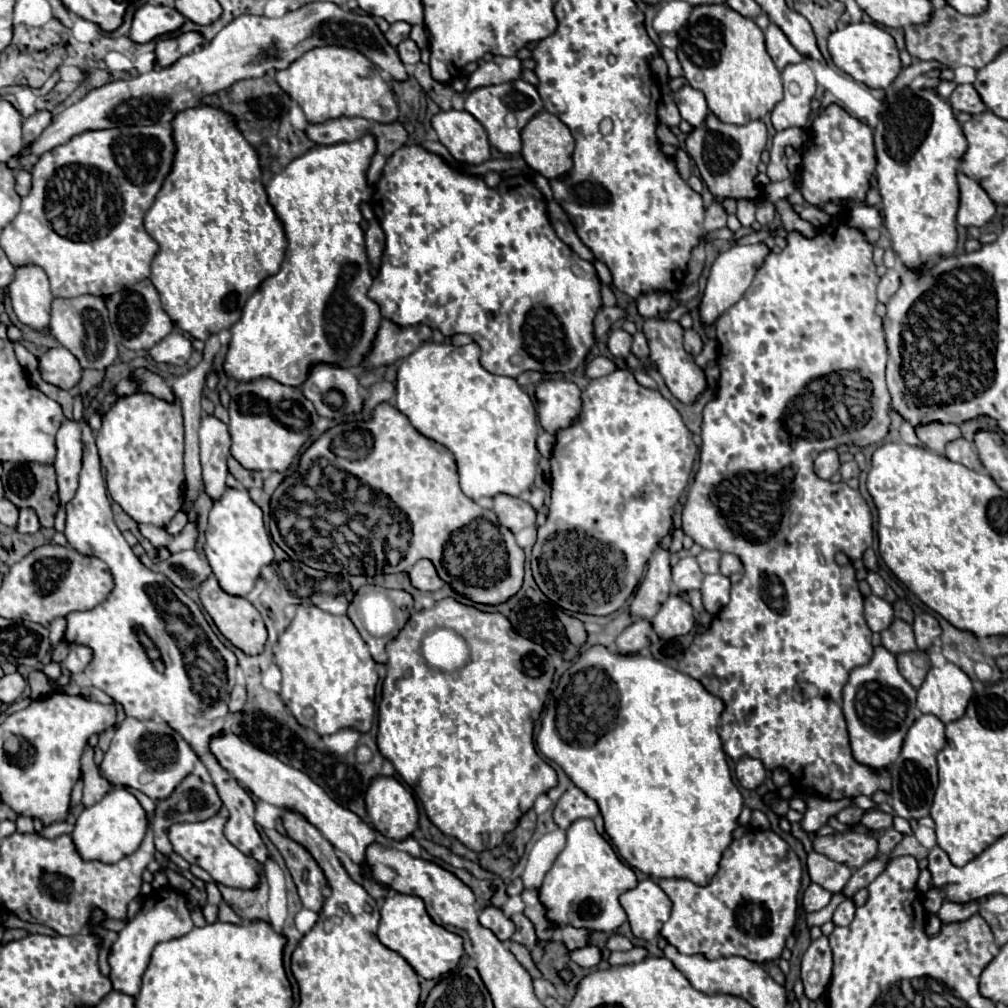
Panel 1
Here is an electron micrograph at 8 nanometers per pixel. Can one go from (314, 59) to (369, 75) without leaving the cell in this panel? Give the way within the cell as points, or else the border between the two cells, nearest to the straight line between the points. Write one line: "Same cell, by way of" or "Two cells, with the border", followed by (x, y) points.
Same cell, by way of (313, 61), (343, 66)

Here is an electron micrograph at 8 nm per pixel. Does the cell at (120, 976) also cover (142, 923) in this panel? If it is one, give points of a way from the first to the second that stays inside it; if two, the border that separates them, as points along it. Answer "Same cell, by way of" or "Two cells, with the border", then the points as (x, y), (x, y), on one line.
Same cell, by way of (120, 975), (128, 938)

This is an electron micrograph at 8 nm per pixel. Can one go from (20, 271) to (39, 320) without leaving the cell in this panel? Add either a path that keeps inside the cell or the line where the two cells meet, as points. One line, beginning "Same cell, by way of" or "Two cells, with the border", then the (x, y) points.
Same cell, by way of (32, 296)

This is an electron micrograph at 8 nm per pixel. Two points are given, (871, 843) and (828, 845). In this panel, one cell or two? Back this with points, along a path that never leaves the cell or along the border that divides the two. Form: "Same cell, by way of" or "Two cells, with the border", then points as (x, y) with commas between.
Same cell, by way of (858, 850), (839, 842), (829, 847)

